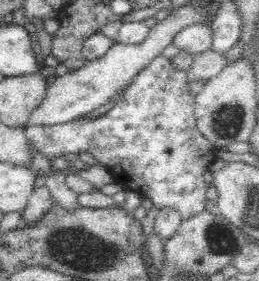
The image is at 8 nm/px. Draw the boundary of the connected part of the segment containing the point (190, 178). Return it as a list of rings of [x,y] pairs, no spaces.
[[[163,55],[156,56],[146,68],[134,76],[134,80],[123,90],[123,95],[104,114],[98,118],[80,118],[66,124],[25,128],[25,135],[37,152],[51,160],[67,154],[88,152],[93,160],[104,165],[112,174],[114,183],[125,190],[134,191],[150,198],[153,205],[160,209],[172,209],[186,220],[199,212],[203,212],[207,203],[207,183],[202,175],[208,166],[217,159],[219,147],[214,147],[202,133],[198,131],[194,114],[195,98],[190,93],[187,71],[176,69],[172,59]]]

